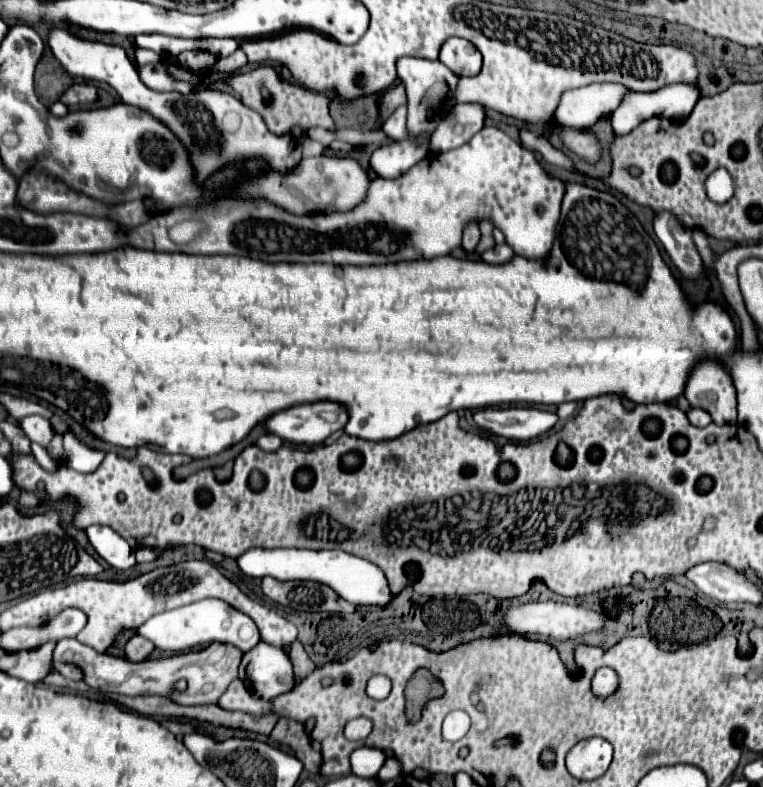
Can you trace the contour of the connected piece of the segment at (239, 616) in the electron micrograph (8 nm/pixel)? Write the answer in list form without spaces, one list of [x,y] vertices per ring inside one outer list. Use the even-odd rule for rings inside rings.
[[[203,599],[187,607],[159,613],[141,627],[141,635],[147,637],[157,649],[163,649],[163,651],[187,651],[195,645],[207,645],[215,641],[231,643],[241,651],[247,651],[247,649],[253,649],[261,639],[257,625],[245,613],[239,613],[235,607],[219,599]]]

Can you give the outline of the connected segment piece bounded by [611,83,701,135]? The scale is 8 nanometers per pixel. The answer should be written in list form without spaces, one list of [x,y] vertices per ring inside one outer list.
[[[671,83],[671,85],[665,85],[657,91],[651,91],[651,93],[625,93],[619,107],[613,111],[611,115],[611,123],[613,123],[613,131],[617,135],[625,135],[629,131],[633,131],[637,125],[641,125],[643,121],[651,119],[651,117],[667,117],[667,119],[673,119],[675,115],[689,115],[697,103],[697,99],[701,97],[699,93],[699,87],[697,85],[691,85],[691,83]]]

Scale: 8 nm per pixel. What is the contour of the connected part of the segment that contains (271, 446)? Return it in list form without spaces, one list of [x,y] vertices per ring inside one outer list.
[[[263,435],[263,437],[259,437],[259,441],[257,441],[257,445],[259,445],[263,451],[275,451],[275,449],[281,447],[281,443],[283,443],[283,439],[277,437],[277,435]]]

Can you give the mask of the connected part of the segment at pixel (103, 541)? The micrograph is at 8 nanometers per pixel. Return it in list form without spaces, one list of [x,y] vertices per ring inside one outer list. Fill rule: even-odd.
[[[91,525],[87,531],[87,537],[99,557],[103,557],[111,567],[115,569],[131,569],[135,565],[135,553],[129,547],[129,543],[111,527],[103,525]]]

